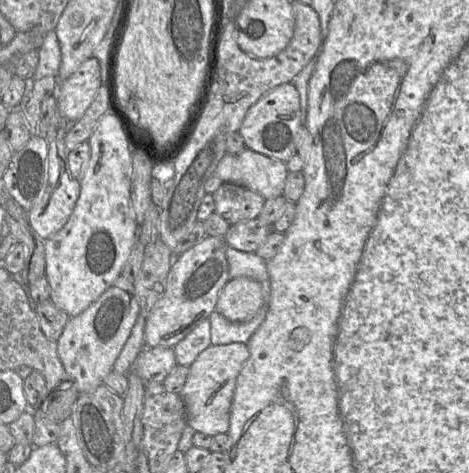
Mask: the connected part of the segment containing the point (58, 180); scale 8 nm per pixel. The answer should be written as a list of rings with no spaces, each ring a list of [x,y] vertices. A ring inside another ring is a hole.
[[[65,135],[47,142],[49,152],[46,186],[39,201],[28,212],[30,227],[44,240],[54,236],[66,225],[80,195],[80,182],[69,171]]]

